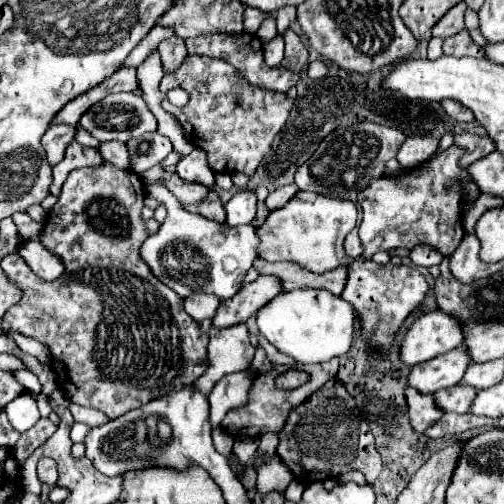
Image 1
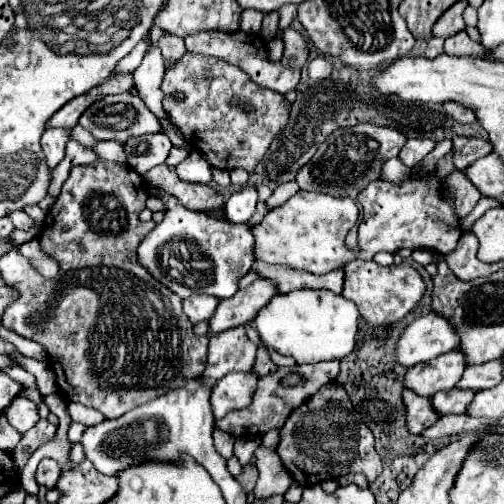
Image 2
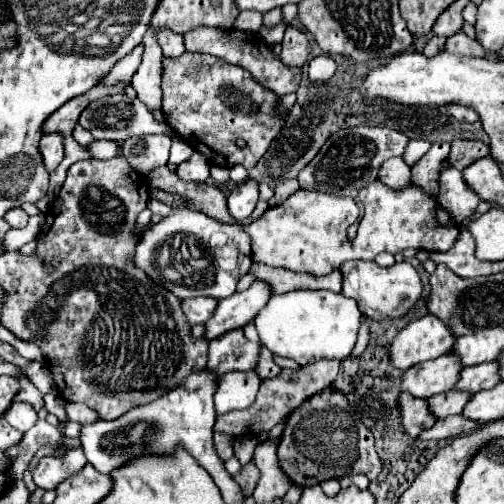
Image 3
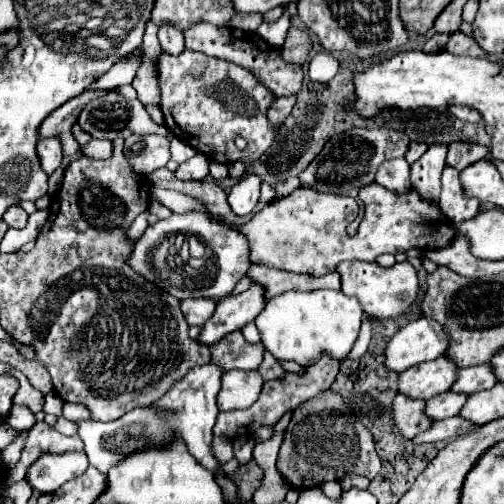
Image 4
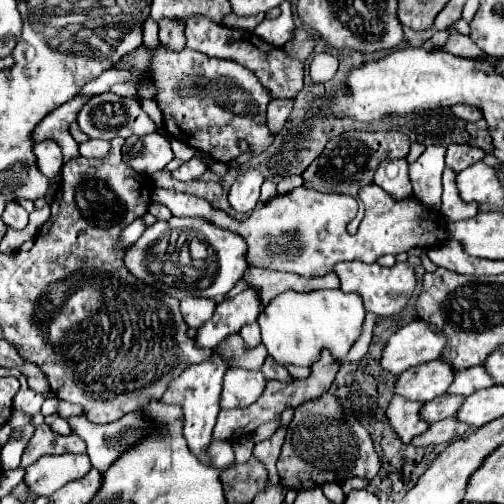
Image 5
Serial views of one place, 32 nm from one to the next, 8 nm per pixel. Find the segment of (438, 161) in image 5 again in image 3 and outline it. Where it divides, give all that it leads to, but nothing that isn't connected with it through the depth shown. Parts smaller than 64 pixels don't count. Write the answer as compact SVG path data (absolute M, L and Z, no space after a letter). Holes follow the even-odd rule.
M448 142L432 144L432 148L412 166L412 184L422 188L428 196L438 196L440 192L440 168L448 156Z

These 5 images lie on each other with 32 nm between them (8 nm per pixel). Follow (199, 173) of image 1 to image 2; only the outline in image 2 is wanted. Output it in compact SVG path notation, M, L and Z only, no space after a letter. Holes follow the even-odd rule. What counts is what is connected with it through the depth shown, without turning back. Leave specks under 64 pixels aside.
M192 150L192 154L184 162L180 162L176 166L176 172L178 172L180 180L186 180L186 182L210 184L210 180L212 180L212 172L210 172L208 160L196 150Z

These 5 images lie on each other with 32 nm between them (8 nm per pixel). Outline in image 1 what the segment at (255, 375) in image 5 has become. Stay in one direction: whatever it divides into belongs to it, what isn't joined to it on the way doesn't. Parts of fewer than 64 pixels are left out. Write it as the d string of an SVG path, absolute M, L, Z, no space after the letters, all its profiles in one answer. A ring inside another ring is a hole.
M234 372L226 374L210 392L210 420L212 426L218 428L220 420L234 408L240 408L248 402L248 392L252 388L254 374L250 372Z

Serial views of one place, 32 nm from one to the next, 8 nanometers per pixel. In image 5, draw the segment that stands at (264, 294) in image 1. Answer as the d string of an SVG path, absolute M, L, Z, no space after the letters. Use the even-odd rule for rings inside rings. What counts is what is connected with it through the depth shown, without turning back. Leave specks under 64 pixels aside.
M252 288L240 292L234 298L226 298L222 304L216 306L214 316L202 328L198 328L194 342L198 348L212 350L230 334L240 332L244 324L256 322L260 312L262 312L262 304L256 296L256 290Z

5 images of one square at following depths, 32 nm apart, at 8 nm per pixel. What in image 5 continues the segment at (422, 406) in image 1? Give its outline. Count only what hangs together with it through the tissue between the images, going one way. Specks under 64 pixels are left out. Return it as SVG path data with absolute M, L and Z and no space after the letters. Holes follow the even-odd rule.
M394 396L386 408L386 418L388 418L392 430L396 432L396 436L404 444L408 444L414 436L424 434L424 430L428 428L428 424L424 424L424 420L420 420L418 412L420 412L420 404L400 400L400 396Z

